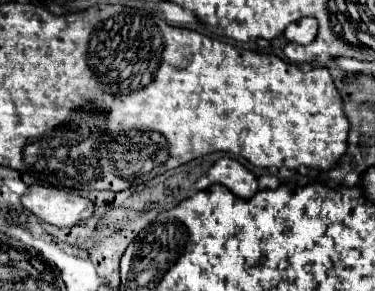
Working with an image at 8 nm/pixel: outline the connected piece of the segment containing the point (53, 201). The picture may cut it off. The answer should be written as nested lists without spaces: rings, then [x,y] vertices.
[[[39,183],[30,186],[20,202],[28,212],[58,228],[70,228],[94,214],[94,204],[76,191]]]

